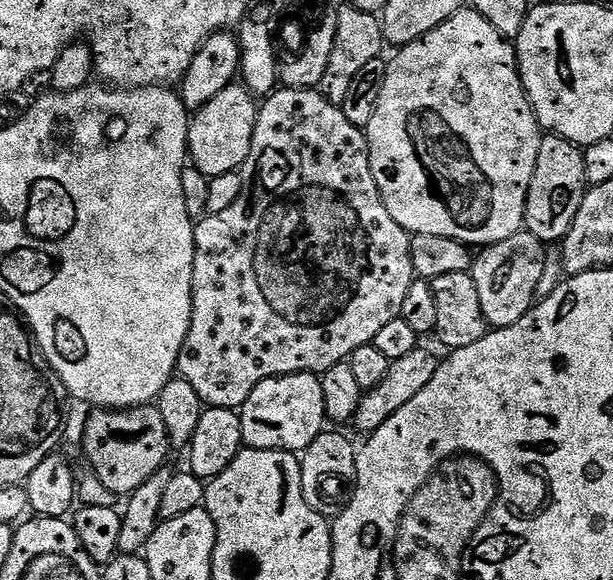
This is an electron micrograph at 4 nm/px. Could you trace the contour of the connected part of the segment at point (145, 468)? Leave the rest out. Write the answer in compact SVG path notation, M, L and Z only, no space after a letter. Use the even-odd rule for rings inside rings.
M154 404L135 409L95 409L83 425L83 453L95 477L111 493L129 495L167 462L169 442L161 411Z

